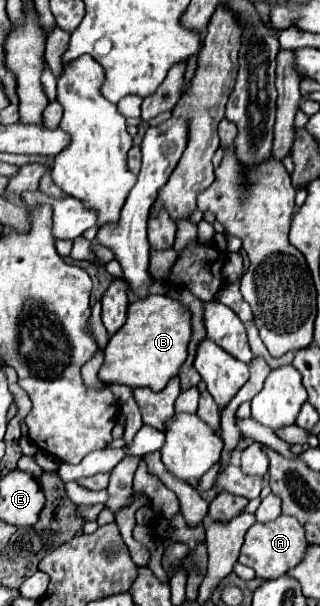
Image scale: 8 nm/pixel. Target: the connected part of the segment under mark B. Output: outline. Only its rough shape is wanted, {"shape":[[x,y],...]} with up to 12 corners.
{"shape":[[170,296],[128,308],[102,382],[160,392],[188,356],[190,310]]}

